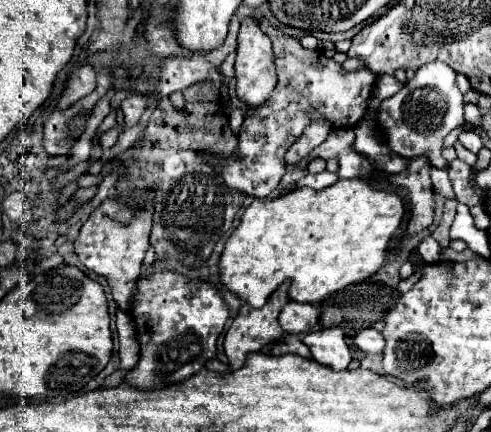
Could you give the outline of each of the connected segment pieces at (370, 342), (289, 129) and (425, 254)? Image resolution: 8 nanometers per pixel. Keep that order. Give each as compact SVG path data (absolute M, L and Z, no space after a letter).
M367 328L367 330L361 330L353 336L353 346L359 348L361 352L367 352L367 354L381 354L385 348L385 340L383 340L381 332Z
M261 20L261 28L267 30L273 42L275 70L279 80L269 100L245 114L239 132L241 158L225 160L221 172L229 188L251 194L255 198L267 196L273 188L279 186L281 160L291 144L303 134L307 124L311 124L311 120L327 118L333 122L333 128L353 128L363 118L373 84L377 80L377 76L373 76L373 72L367 68L347 72L335 60L325 58L321 52L305 50L299 40L285 36L265 20Z
M432 237L424 238L418 245L418 252L422 260L426 263L436 263L440 259L441 247Z

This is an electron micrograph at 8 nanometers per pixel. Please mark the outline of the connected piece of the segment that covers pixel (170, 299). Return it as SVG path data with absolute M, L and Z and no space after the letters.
M159 270L151 278L139 280L131 316L139 334L141 358L125 382L141 390L155 390L187 380L205 368L205 362L215 358L215 344L229 318L229 310L221 294L207 282Z

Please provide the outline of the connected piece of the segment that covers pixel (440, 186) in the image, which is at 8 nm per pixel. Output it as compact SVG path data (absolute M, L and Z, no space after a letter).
M432 165L430 166L431 179L435 191L445 197L456 199L455 193L451 185L451 181L448 176L448 172L444 169L436 168Z

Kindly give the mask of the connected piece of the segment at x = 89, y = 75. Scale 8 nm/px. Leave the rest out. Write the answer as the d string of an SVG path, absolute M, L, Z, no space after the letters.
M91 66L77 68L67 80L63 96L57 100L57 110L65 110L71 104L75 104L77 100L81 100L83 96L91 94L95 90L95 78L97 76L95 76L95 70Z

